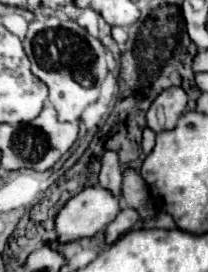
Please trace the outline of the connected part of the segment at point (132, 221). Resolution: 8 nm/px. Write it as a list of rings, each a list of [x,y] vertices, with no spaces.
[[[122,208],[120,214],[106,228],[106,244],[116,242],[120,236],[124,236],[126,232],[130,232],[138,224],[138,220],[140,220],[138,210],[134,210],[134,208]]]

